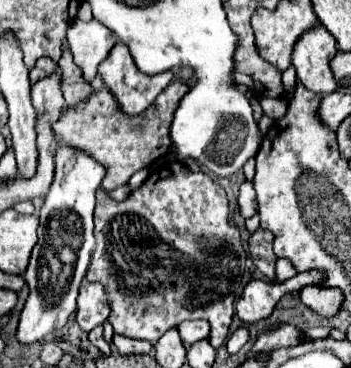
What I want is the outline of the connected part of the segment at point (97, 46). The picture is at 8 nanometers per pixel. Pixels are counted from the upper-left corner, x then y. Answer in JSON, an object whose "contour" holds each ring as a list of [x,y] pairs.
{"contour":[[[92,18],[90,22],[72,22],[66,38],[74,54],[74,62],[84,72],[86,82],[96,76],[98,64],[118,42],[118,38],[96,18]]]}

